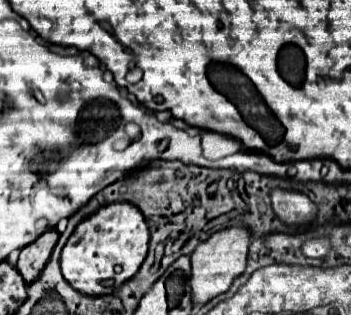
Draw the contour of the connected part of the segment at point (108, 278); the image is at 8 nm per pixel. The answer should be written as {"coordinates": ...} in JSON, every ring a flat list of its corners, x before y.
{"coordinates":[[108,203,96,213,82,219,68,237,60,265,66,281,86,295,114,293,118,285,128,281,140,269,148,253,148,225,144,215,132,203]]}

